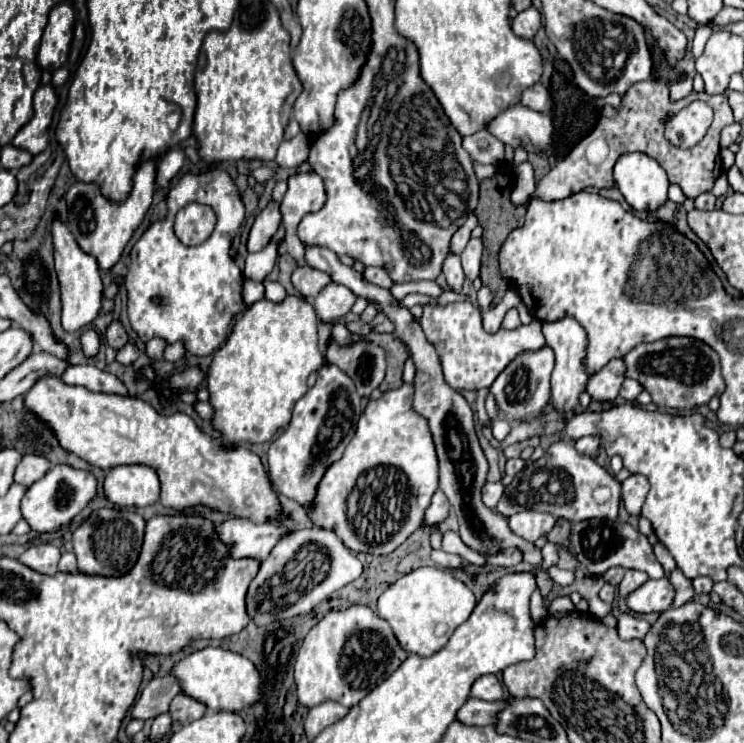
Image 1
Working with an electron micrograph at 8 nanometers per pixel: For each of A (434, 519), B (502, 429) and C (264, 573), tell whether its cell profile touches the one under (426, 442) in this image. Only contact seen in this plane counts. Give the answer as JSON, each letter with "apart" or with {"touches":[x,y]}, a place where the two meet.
{"A":{"touches":[427,506]},"B":"apart","C":{"touches":[338,537]}}

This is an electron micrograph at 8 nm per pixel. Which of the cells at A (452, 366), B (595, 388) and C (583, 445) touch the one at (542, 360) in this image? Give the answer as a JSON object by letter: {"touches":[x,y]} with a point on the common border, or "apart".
{"A":{"touches":[514,358]},"B":"apart","C":"apart"}

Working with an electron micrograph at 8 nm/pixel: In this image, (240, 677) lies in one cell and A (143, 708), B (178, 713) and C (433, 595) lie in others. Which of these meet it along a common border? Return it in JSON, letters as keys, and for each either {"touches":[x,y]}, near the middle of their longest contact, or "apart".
{"A":{"touches":[177,679]},"B":{"touches":[195,698]},"C":"apart"}

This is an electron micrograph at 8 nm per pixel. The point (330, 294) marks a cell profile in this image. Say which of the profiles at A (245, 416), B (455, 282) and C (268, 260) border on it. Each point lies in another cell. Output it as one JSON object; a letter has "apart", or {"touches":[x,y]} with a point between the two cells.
{"A":{"touches":[314,308]},"B":"apart","C":"apart"}

